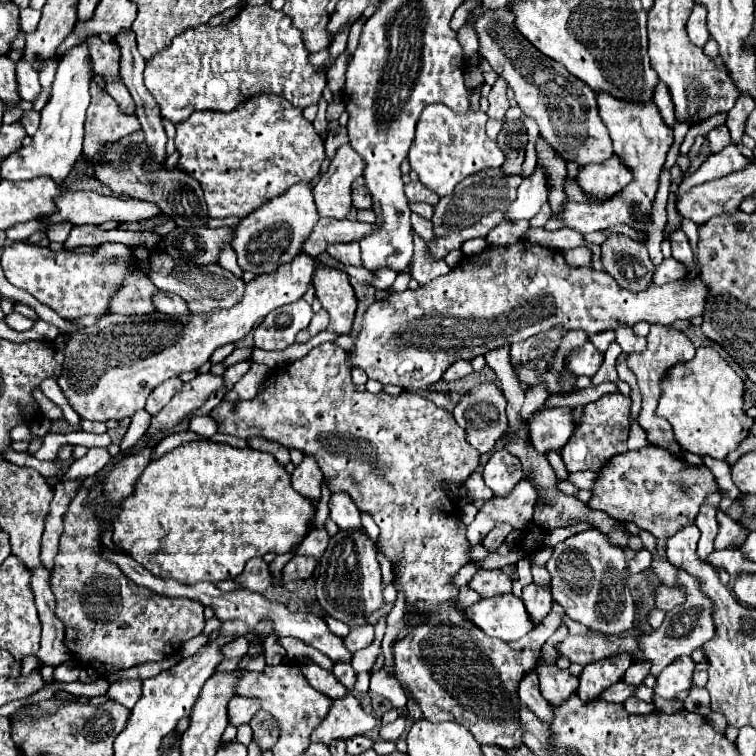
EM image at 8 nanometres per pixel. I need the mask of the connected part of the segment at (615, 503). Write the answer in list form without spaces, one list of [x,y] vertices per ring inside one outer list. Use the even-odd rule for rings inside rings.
[[[649,445],[611,459],[611,463],[597,473],[591,489],[593,497],[587,503],[619,523],[635,523],[653,537],[667,539],[681,527],[693,525],[699,505],[705,501],[705,495],[713,491],[717,491],[717,483],[707,467],[691,467],[669,451]]]

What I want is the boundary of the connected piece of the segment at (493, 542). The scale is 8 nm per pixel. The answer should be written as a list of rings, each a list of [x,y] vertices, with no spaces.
[[[501,525],[501,527],[497,527],[497,529],[493,529],[493,531],[489,531],[487,533],[487,537],[485,537],[485,547],[489,549],[489,551],[497,551],[499,549],[499,545],[507,539],[507,535],[513,531],[513,527],[507,527],[507,525]]]

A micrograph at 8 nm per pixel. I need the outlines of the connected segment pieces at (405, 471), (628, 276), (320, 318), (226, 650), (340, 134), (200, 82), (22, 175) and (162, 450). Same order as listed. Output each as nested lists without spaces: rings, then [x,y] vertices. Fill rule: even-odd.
[[[321,343],[317,345],[315,349],[311,349],[303,359],[297,359],[295,363],[287,365],[287,367],[279,367],[279,369],[273,369],[267,379],[263,381],[259,393],[249,399],[249,401],[239,401],[239,403],[227,403],[227,401],[221,401],[213,411],[211,411],[217,427],[219,427],[219,433],[225,433],[225,435],[235,435],[235,437],[243,437],[243,439],[249,439],[249,437],[263,437],[267,441],[275,441],[275,443],[281,443],[283,447],[287,449],[297,449],[301,451],[303,455],[307,457],[313,457],[319,465],[319,469],[323,471],[323,477],[325,477],[325,483],[329,487],[331,493],[347,493],[353,503],[357,503],[357,509],[361,513],[369,513],[377,527],[381,529],[381,535],[379,535],[379,543],[381,543],[381,549],[383,553],[391,559],[391,563],[397,565],[397,571],[399,571],[399,577],[395,581],[395,587],[401,587],[403,595],[405,595],[405,603],[409,605],[415,605],[417,611],[411,615],[415,617],[417,613],[423,613],[427,611],[429,613],[429,621],[425,625],[417,625],[411,629],[411,635],[393,643],[393,655],[395,655],[395,671],[397,671],[397,679],[401,683],[401,687],[405,691],[409,691],[415,701],[419,703],[421,711],[423,711],[423,717],[431,723],[441,723],[441,721],[451,721],[451,723],[459,723],[463,727],[467,727],[475,741],[479,741],[479,745],[499,745],[503,749],[515,749],[521,745],[521,725],[519,725],[519,717],[517,717],[517,711],[519,711],[519,695],[517,695],[517,685],[521,681],[521,677],[531,671],[535,667],[535,659],[537,659],[537,653],[539,649],[543,647],[543,643],[557,631],[557,627],[563,623],[563,607],[553,603],[553,609],[551,613],[545,617],[545,623],[541,623],[539,627],[535,627],[533,631],[529,631],[523,639],[519,641],[511,641],[511,643],[505,643],[505,641],[499,641],[499,639],[493,639],[493,637],[487,637],[479,627],[475,627],[473,623],[469,623],[465,617],[463,617],[463,611],[455,607],[455,597],[457,597],[457,587],[451,585],[451,577],[471,559],[469,557],[469,543],[467,543],[467,537],[465,537],[465,525],[459,517],[459,507],[445,495],[445,491],[441,489],[441,483],[447,481],[447,483],[463,483],[473,471],[475,467],[479,465],[479,451],[475,451],[471,445],[467,445],[465,441],[465,431],[455,423],[453,415],[441,407],[437,407],[435,403],[419,397],[419,395],[413,395],[413,393],[407,393],[403,391],[399,397],[393,397],[393,395],[387,395],[387,393],[379,393],[379,395],[373,395],[373,393],[359,393],[357,387],[353,385],[351,381],[351,365],[349,365],[349,357],[345,355],[345,351],[341,347],[337,347],[335,343]]]
[[[613,235],[601,245],[601,261],[605,271],[627,291],[643,291],[653,277],[653,263],[647,247],[625,235]]]
[[[325,309],[317,311],[317,313],[313,315],[313,319],[311,319],[309,327],[307,327],[307,329],[303,329],[303,331],[299,331],[299,335],[297,335],[297,343],[303,343],[303,341],[311,339],[313,335],[321,333],[327,325],[329,325],[329,315],[327,315],[327,311],[325,311]]]
[[[239,637],[233,643],[229,643],[227,647],[223,647],[223,655],[227,659],[231,659],[231,657],[243,657],[247,653],[247,649],[249,649],[249,641],[245,637]]]
[[[341,127],[339,131],[331,131],[329,133],[329,137],[327,137],[327,141],[325,141],[325,151],[327,151],[327,157],[331,159],[333,155],[335,155],[335,151],[337,151],[337,147],[341,147],[343,143],[347,143],[349,139],[347,139],[347,129],[345,127]]]
[[[247,5],[227,25],[199,25],[175,37],[167,51],[147,59],[145,87],[157,101],[161,117],[173,125],[185,121],[193,111],[233,111],[243,99],[263,93],[281,95],[295,107],[303,109],[311,103],[319,103],[321,91],[327,85],[325,73],[319,73],[319,67],[313,67],[307,57],[309,51],[303,45],[303,33],[291,25],[291,19],[283,11],[275,11],[269,5]]]
[[[83,39],[81,45],[73,47],[59,59],[53,93],[41,111],[41,125],[33,135],[33,141],[29,147],[21,147],[19,151],[15,151],[3,161],[1,179],[23,181],[23,179],[35,179],[35,177],[51,177],[59,185],[65,183],[67,175],[73,171],[75,161],[81,157],[85,111],[91,99],[89,81],[91,81],[91,61],[89,61],[87,41]]]
[[[187,430],[181,433],[173,433],[165,437],[156,444],[152,451],[151,459],[156,460],[163,456],[167,451],[173,450],[175,447],[187,442],[202,440],[199,435]]]

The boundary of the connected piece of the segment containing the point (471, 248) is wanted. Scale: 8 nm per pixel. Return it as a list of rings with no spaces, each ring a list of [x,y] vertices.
[[[475,238],[466,241],[462,247],[461,251],[466,257],[471,257],[471,255],[478,255],[487,247],[487,242],[484,238]]]

